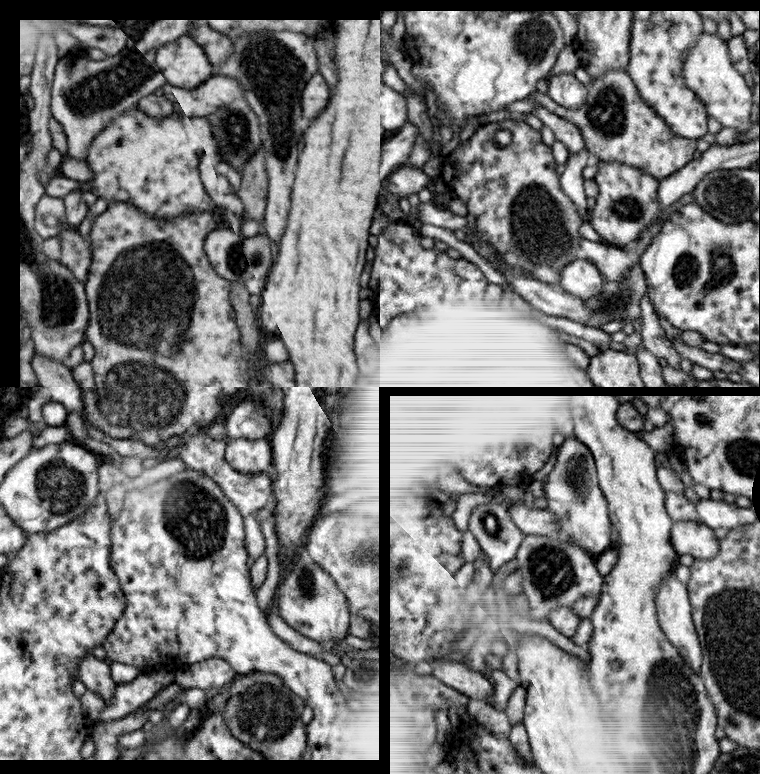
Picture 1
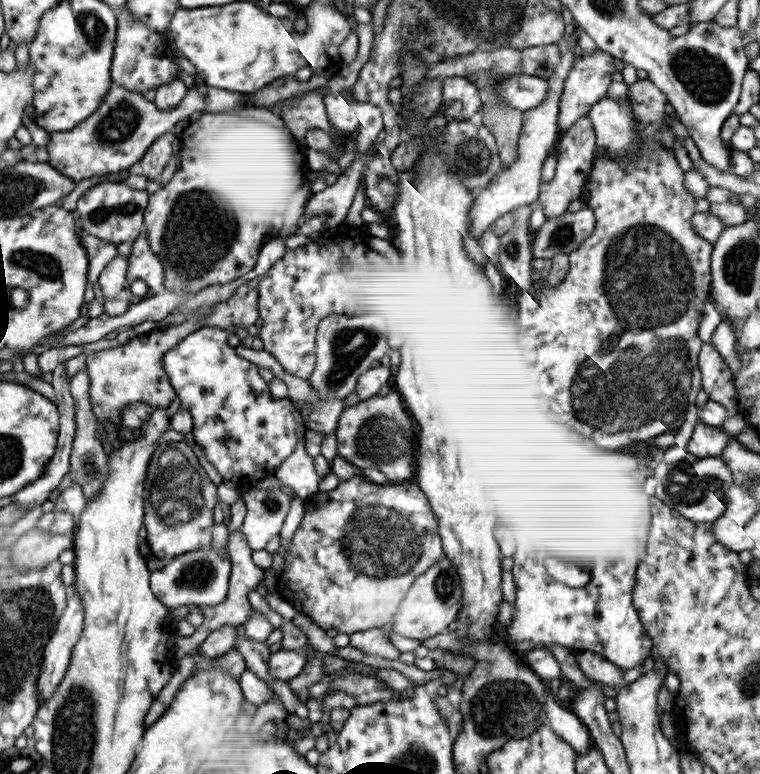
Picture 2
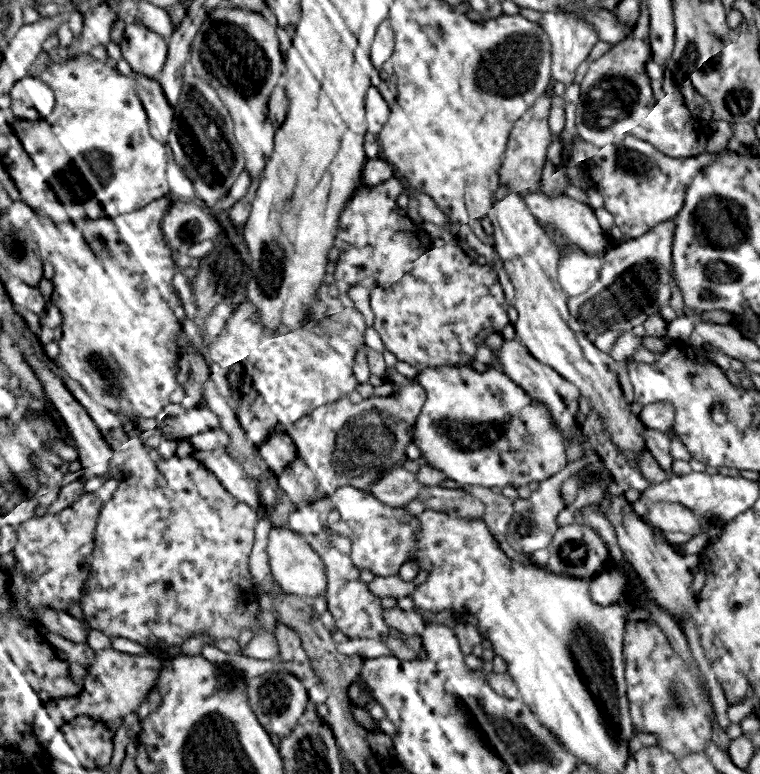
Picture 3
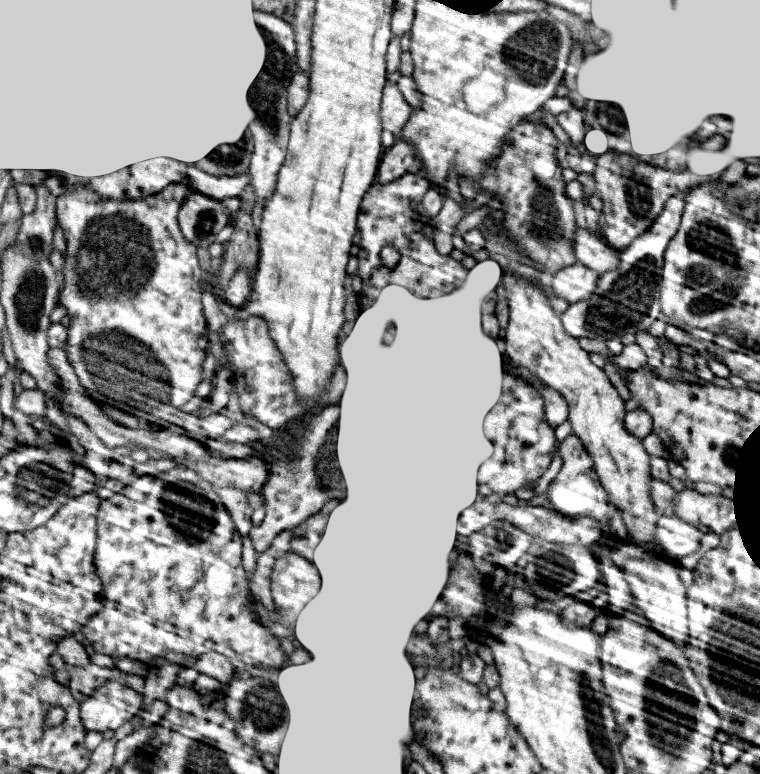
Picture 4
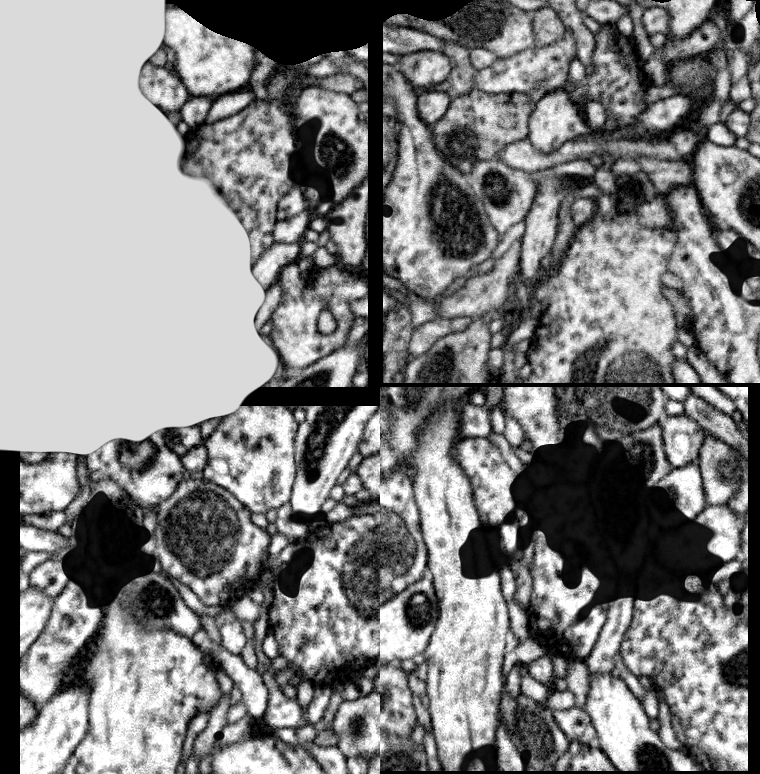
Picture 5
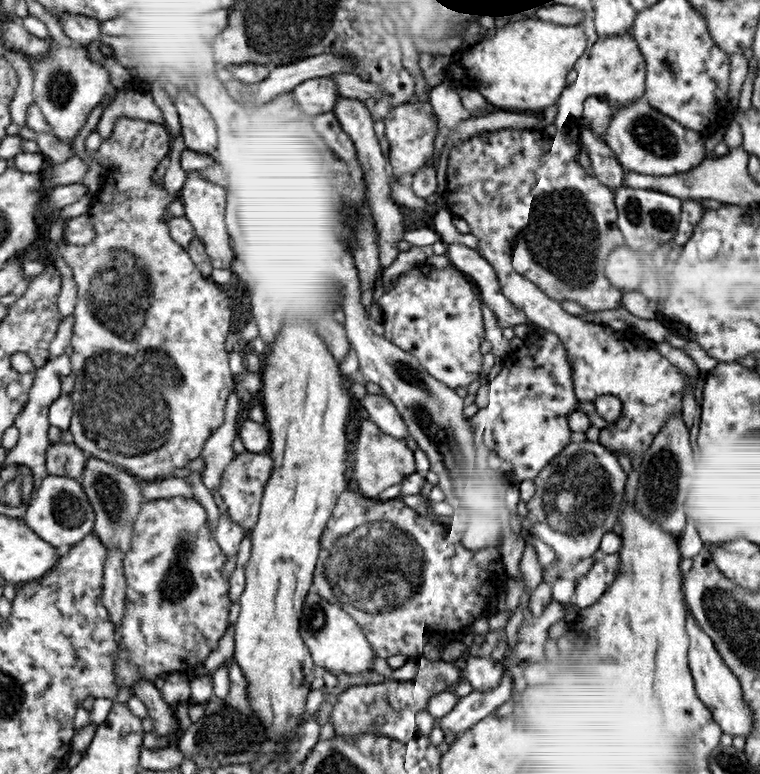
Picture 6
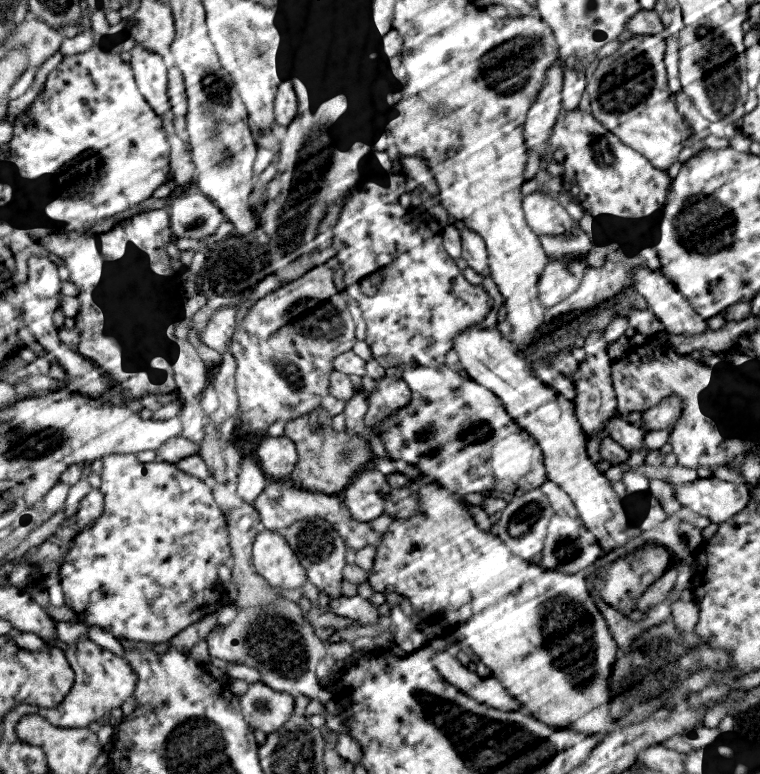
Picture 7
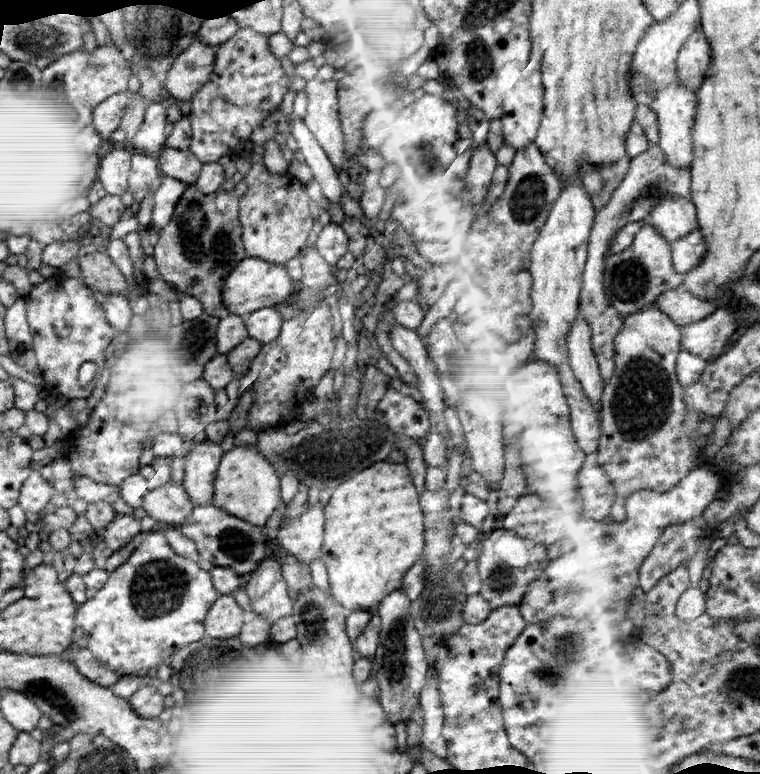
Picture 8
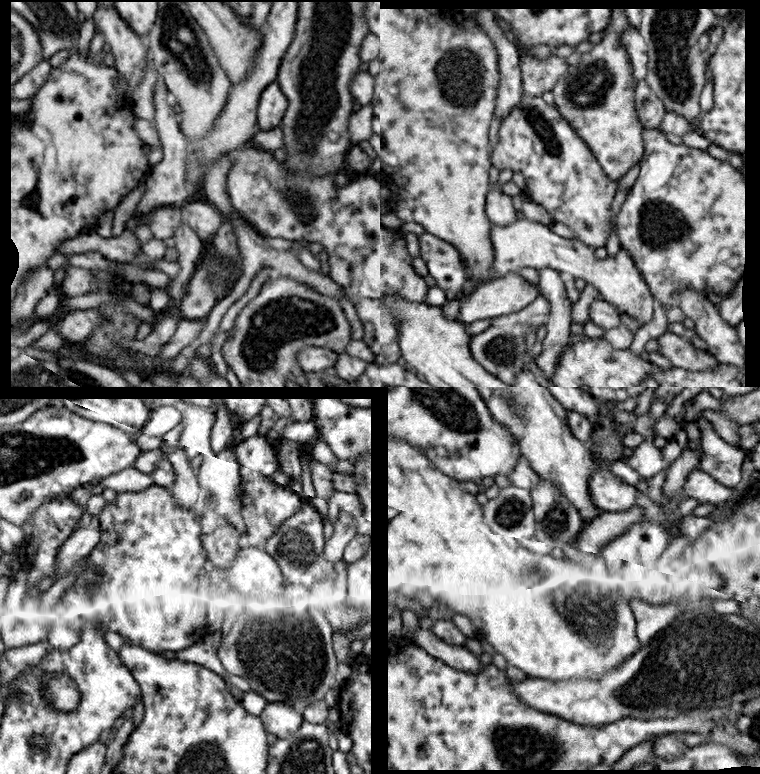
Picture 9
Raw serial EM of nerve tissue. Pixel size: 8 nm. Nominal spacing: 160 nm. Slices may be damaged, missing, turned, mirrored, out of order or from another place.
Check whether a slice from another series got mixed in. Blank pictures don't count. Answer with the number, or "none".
8

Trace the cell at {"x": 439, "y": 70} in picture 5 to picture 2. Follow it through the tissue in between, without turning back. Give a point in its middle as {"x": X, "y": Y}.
{"x": 461, "y": 100}

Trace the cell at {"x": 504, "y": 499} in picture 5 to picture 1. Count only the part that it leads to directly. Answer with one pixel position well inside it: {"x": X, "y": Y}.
{"x": 247, "y": 457}

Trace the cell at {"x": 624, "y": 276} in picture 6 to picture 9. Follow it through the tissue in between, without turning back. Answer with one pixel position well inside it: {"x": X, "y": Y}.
{"x": 506, "y": 295}

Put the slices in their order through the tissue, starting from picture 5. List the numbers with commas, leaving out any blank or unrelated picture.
5, 6, 2, 1, 4, 3, 7, 9

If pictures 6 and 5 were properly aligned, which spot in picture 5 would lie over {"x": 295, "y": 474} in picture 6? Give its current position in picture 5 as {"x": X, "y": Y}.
{"x": 447, "y": 457}

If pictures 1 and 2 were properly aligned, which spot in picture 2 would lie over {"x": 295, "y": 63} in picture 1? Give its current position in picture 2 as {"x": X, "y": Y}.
{"x": 482, "y": 69}

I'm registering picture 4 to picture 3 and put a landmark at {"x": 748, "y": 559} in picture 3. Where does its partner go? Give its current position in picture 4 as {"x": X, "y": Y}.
{"x": 736, "y": 567}

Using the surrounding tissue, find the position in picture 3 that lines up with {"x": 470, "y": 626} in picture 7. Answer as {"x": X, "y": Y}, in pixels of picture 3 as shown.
{"x": 482, "y": 618}

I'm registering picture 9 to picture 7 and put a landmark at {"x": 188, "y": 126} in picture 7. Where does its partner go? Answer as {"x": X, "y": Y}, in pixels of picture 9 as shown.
{"x": 176, "y": 124}

